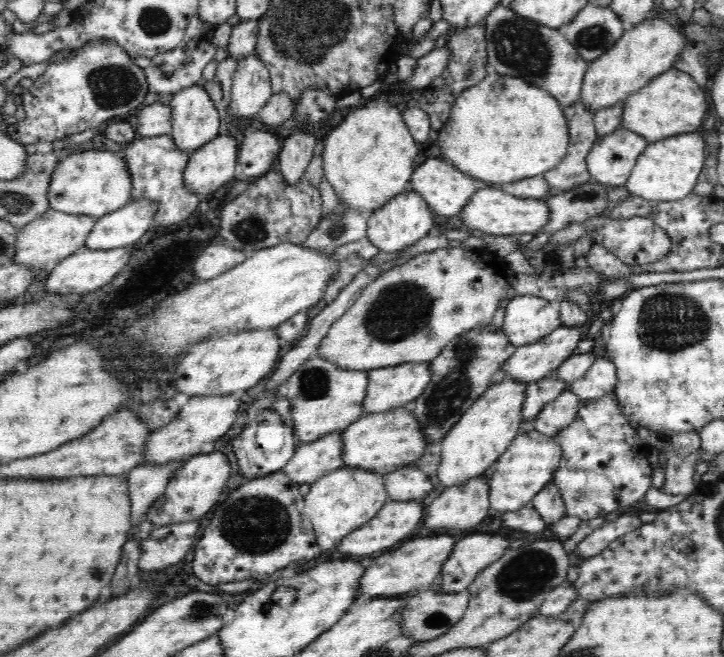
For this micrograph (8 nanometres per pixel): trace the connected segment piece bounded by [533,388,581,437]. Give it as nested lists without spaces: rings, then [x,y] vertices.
[[[567,388],[556,400],[542,408],[533,421],[535,429],[551,437],[558,434],[575,419],[580,401],[579,396]]]

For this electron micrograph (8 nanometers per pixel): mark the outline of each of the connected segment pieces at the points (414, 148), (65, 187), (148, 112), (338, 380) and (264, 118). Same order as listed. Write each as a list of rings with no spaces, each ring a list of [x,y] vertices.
[[[380,98],[371,100],[362,108],[356,107],[353,112],[347,114],[346,119],[330,132],[323,143],[324,150],[321,155],[324,178],[332,185],[341,202],[363,210],[366,218],[377,208],[382,208],[382,204],[406,191],[406,184],[410,183],[414,170],[412,164],[419,154],[417,143],[410,135],[396,103]]]
[[[119,148],[94,149],[62,157],[52,175],[48,199],[58,212],[91,216],[96,221],[124,206],[132,200],[132,181]]]
[[[157,101],[137,110],[136,130],[141,137],[171,135],[172,128],[171,105]]]
[[[318,356],[304,362],[288,378],[285,386],[293,430],[302,443],[314,442],[330,432],[342,431],[365,414],[363,408],[368,386],[367,371],[346,370]]]
[[[278,92],[278,94],[272,94],[270,100],[266,102],[266,106],[258,112],[257,118],[266,131],[277,134],[287,120],[293,119],[294,110],[295,104],[290,95]]]

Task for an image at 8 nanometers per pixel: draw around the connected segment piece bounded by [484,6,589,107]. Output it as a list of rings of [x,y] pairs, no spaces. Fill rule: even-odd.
[[[510,6],[496,7],[485,19],[486,52],[489,69],[516,76],[530,84],[547,90],[562,107],[574,104],[581,95],[581,86],[588,62],[578,54],[577,48],[556,28],[536,24],[518,16]]]

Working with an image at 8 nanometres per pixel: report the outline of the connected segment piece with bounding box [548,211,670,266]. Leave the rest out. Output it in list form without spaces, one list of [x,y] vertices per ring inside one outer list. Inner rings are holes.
[[[605,211],[593,216],[583,223],[574,223],[550,236],[549,241],[556,250],[562,251],[582,236],[589,236],[594,243],[607,248],[626,265],[645,266],[658,263],[670,252],[670,237],[650,217],[635,216],[624,220],[614,220]]]

